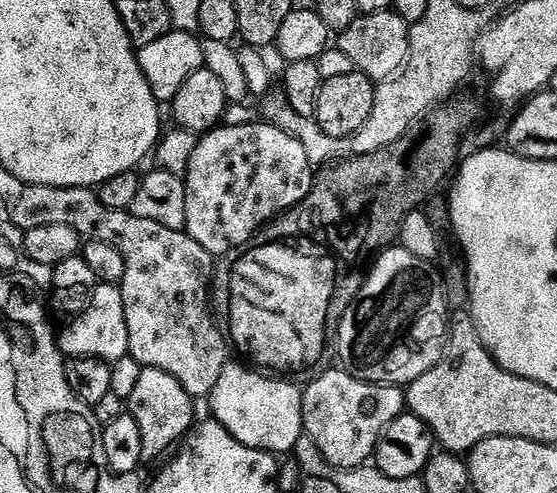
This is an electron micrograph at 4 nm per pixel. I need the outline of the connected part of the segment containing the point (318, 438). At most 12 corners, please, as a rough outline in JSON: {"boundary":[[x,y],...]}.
{"boundary":[[326,370],[303,390],[306,437],[328,464],[372,461],[400,387]]}

